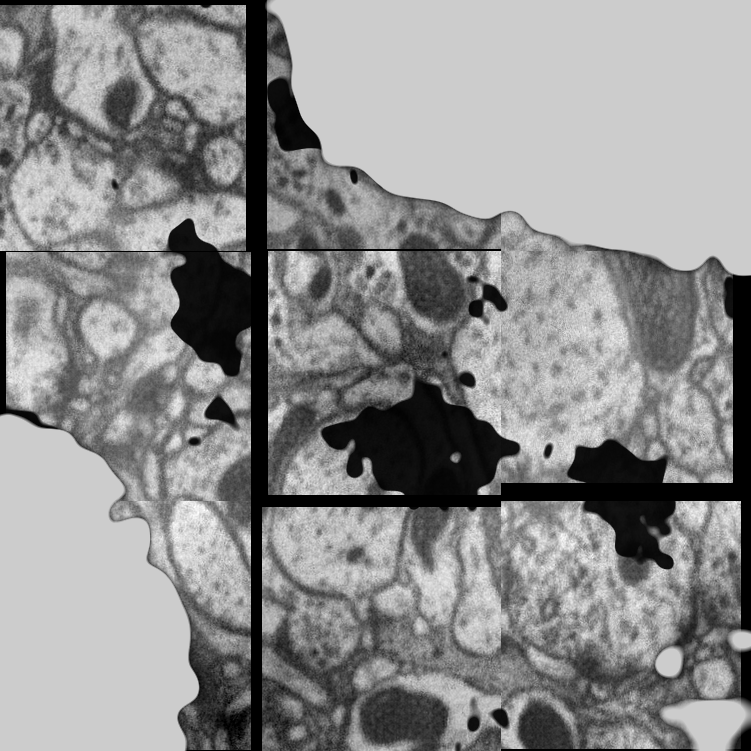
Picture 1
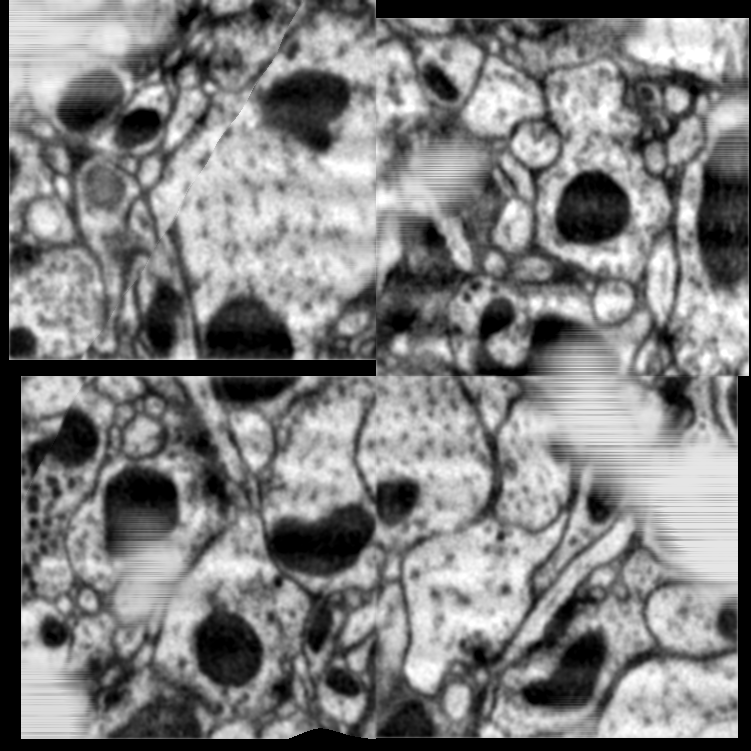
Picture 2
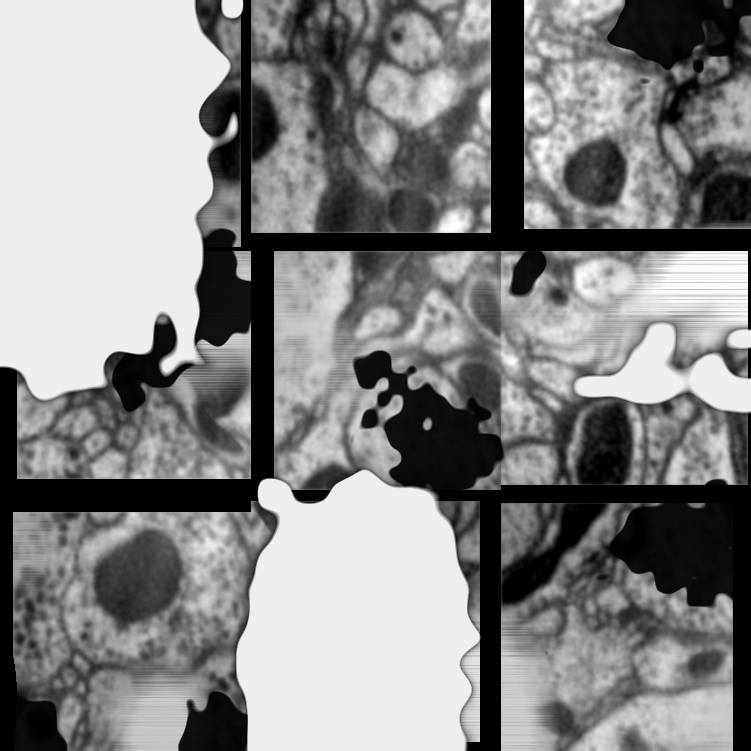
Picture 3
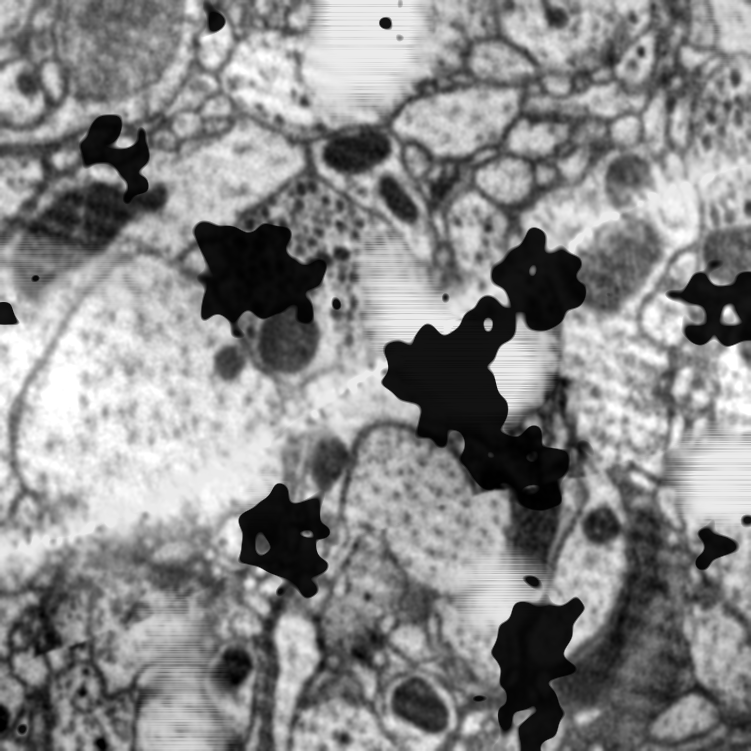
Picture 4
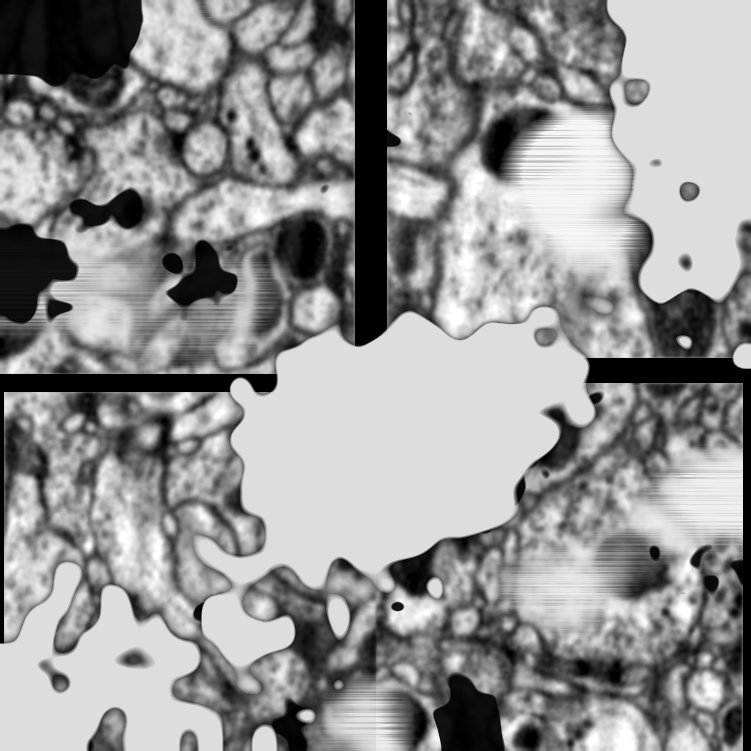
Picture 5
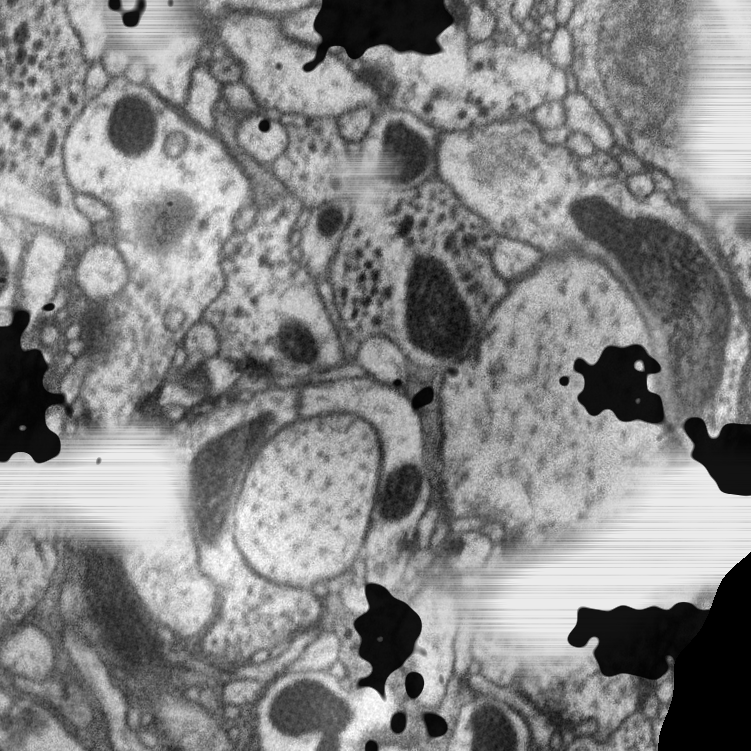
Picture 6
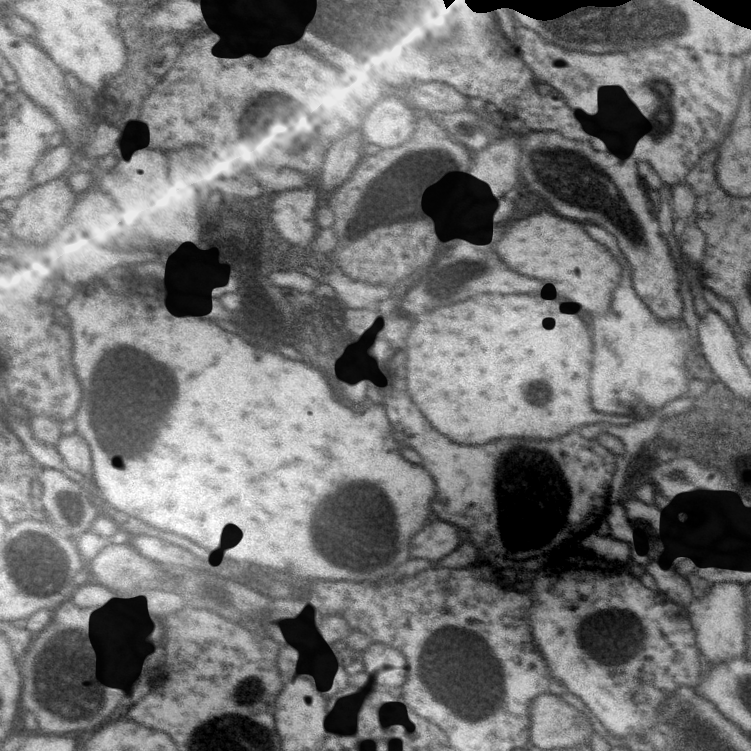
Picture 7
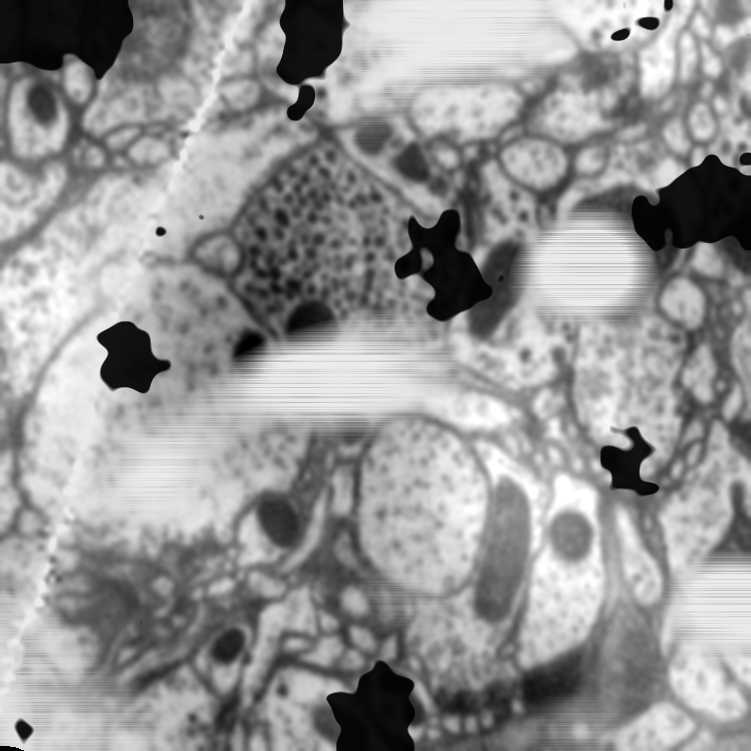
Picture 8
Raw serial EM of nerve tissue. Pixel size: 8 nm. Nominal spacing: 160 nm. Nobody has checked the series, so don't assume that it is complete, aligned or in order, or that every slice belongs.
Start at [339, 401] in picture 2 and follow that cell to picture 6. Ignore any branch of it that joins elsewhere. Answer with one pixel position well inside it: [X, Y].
[403, 493]

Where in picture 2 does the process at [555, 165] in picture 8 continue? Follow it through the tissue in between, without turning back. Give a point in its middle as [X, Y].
[537, 144]

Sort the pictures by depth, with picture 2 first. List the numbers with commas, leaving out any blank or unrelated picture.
2, 7, 3, 5, 1, 6, 4, 8

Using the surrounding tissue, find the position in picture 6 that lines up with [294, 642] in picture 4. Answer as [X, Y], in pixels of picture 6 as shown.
[431, 666]

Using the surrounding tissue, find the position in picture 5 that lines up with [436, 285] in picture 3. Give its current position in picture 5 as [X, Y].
[303, 309]

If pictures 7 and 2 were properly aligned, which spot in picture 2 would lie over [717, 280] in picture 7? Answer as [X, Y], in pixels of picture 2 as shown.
[560, 636]

